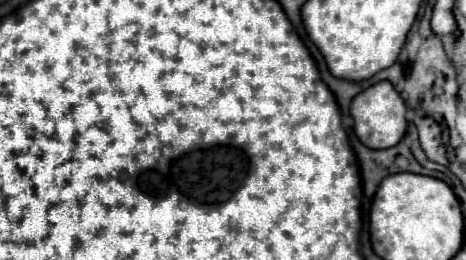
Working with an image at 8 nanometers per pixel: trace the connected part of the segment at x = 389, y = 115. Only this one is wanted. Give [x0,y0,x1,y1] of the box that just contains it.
[350,81,406,149]

